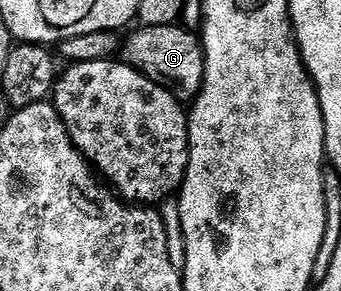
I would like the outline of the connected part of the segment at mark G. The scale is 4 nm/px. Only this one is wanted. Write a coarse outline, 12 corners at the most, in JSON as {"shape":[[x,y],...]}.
{"shape":[[138,27],[123,56],[192,102],[205,50],[181,27]]}

